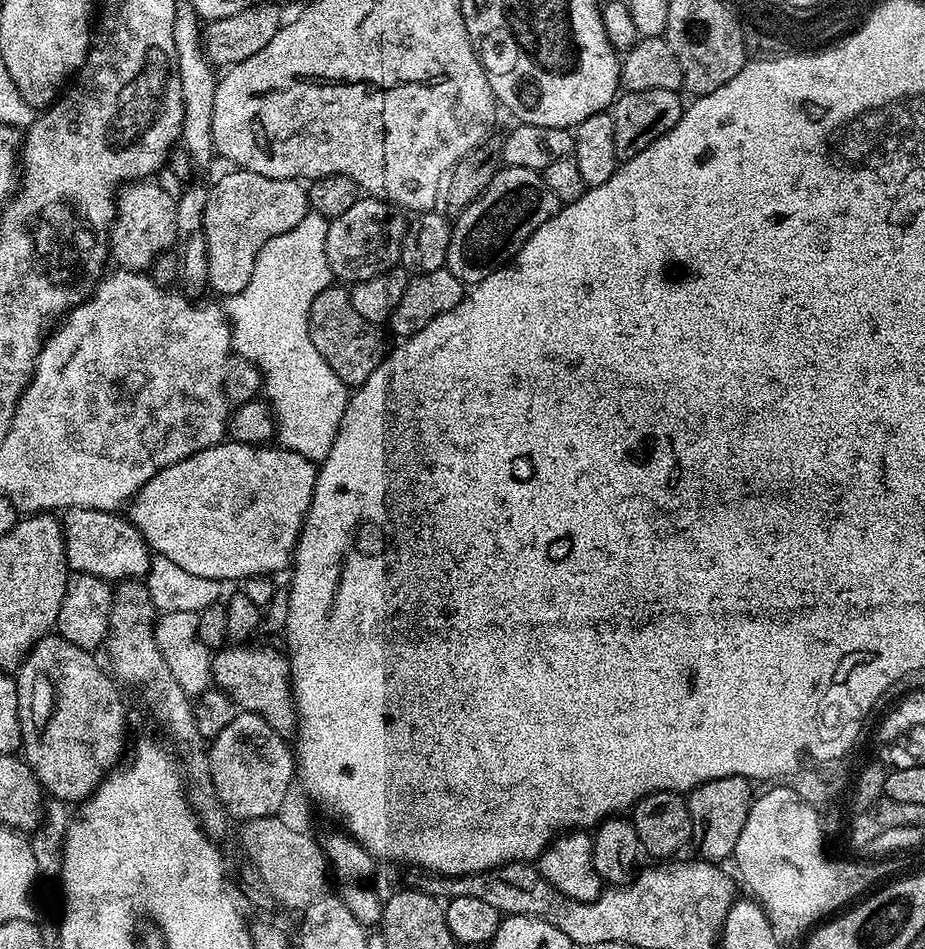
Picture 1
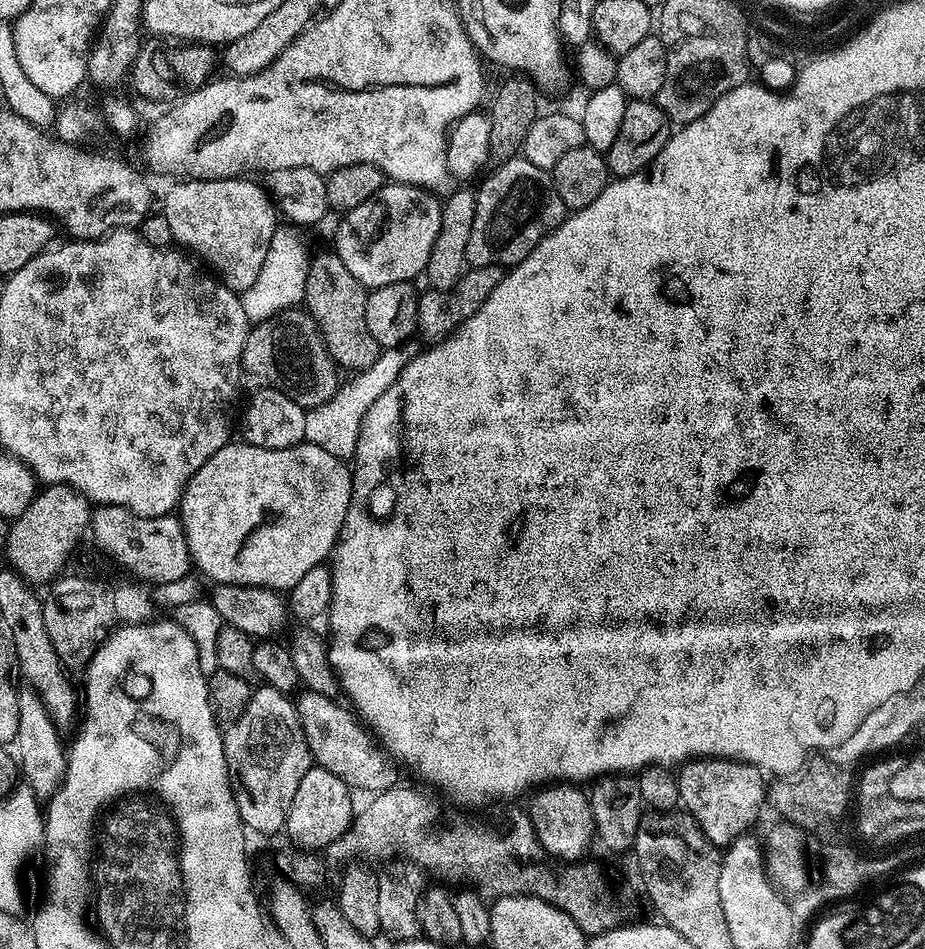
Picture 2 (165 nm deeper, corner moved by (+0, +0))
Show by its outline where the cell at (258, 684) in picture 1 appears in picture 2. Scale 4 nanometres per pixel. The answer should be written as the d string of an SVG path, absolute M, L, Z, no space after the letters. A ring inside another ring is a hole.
M305 689L296 698L296 713L303 728L307 748L313 763L332 774L338 774L349 789L367 794L382 792L397 785L397 769L389 759L374 745L368 730L361 724L349 707L336 703L333 697ZM299 697L299 698L298 698ZM373 744L373 746L372 746Z

